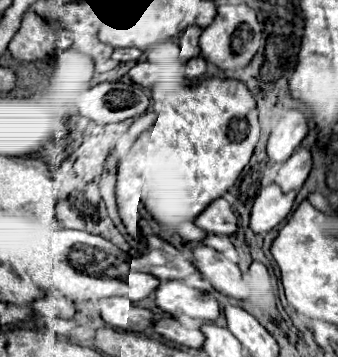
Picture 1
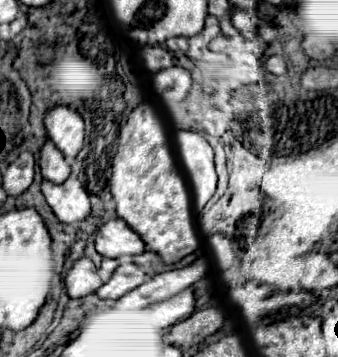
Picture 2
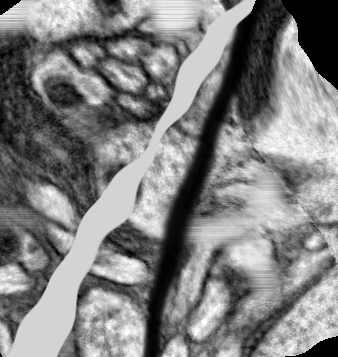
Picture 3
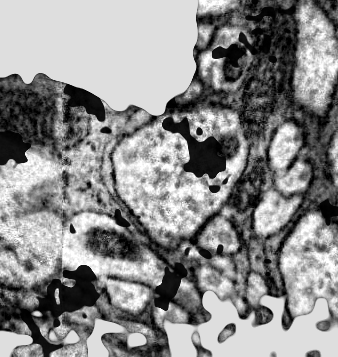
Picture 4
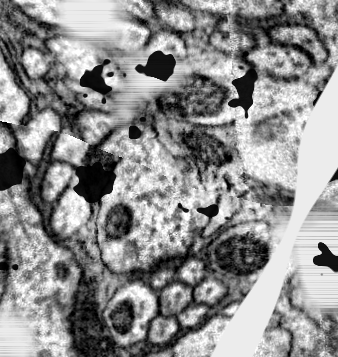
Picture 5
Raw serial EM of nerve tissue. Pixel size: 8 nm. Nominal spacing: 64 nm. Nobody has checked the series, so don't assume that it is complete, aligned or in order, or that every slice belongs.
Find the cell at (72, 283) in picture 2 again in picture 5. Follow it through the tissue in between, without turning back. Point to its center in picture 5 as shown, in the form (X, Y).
(33, 62)

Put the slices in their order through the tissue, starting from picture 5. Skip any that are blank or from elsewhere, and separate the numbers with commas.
5, 1, 4, 3, 2

